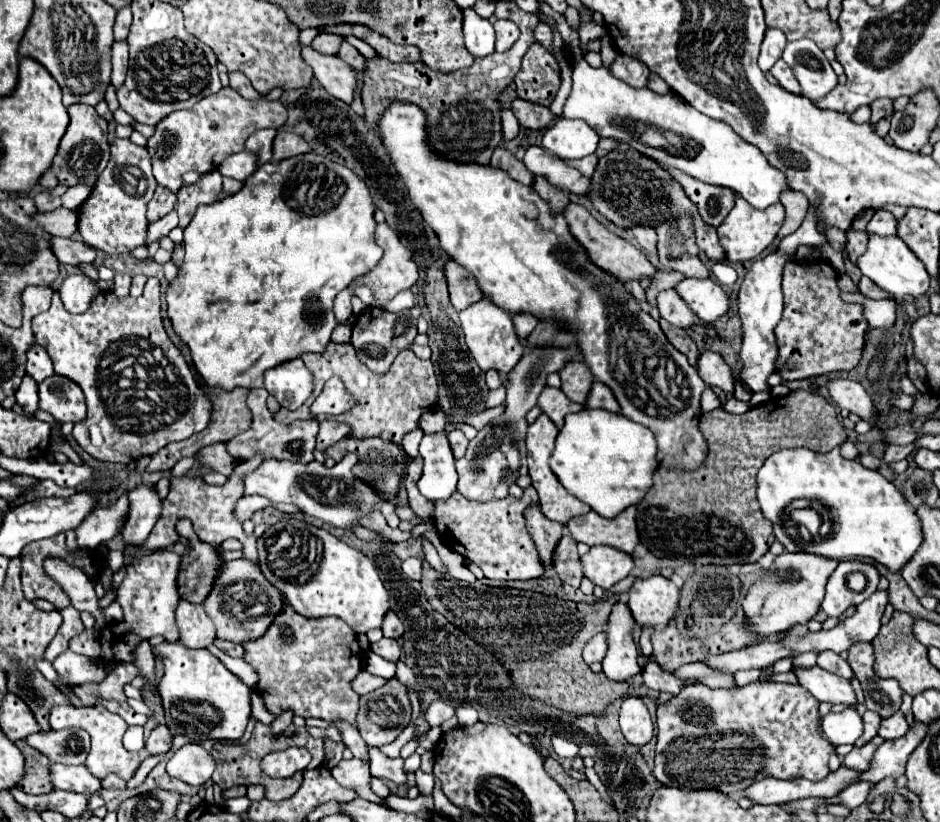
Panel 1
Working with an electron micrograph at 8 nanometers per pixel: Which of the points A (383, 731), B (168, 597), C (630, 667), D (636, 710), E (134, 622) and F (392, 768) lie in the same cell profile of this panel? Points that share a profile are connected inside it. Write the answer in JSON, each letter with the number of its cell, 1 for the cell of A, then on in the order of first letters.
{"A":1,"B":2,"C":3,"D":4,"E":2,"F":5}

